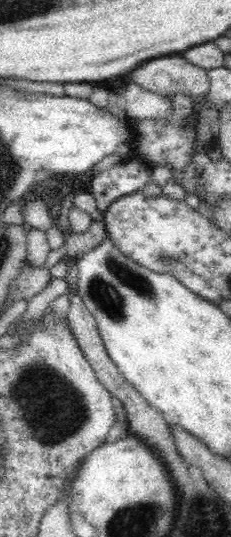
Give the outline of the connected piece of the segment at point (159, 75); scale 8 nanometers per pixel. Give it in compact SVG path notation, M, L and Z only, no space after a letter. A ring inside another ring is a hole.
M176 54L141 63L132 70L131 80L163 97L174 96L175 93L202 97L211 85L206 69L198 68Z

